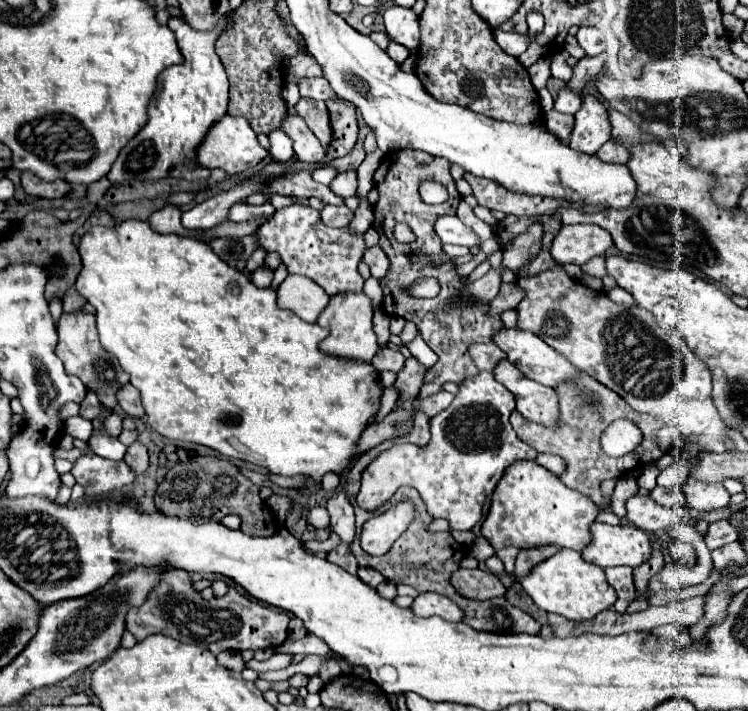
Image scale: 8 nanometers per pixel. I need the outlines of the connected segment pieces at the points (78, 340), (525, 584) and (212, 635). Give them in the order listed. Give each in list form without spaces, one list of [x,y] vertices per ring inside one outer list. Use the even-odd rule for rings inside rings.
[[[82,308],[74,312],[62,312],[58,320],[58,344],[56,344],[56,356],[62,358],[66,372],[78,376],[86,388],[94,390],[102,404],[114,408],[116,406],[116,392],[128,382],[128,374],[122,370],[122,366],[112,358],[98,340],[96,332],[96,318],[92,314],[86,314]]]
[[[560,550],[552,558],[540,562],[520,584],[540,610],[564,616],[572,622],[586,622],[616,602],[616,592],[606,582],[604,570],[584,562],[580,552],[574,550]]]
[[[174,570],[162,574],[140,608],[128,610],[126,628],[138,642],[148,634],[166,634],[180,642],[208,648],[212,654],[220,654],[224,650],[242,652],[280,646],[288,638],[288,620],[290,618],[286,612],[272,606],[262,606],[260,602],[240,594],[236,588],[230,588],[230,592],[222,598],[204,600],[192,588],[190,576],[182,570]]]

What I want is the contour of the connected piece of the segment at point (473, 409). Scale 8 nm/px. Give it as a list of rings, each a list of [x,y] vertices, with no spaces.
[[[478,372],[476,376],[466,378],[460,384],[460,390],[458,390],[454,402],[444,412],[440,412],[438,416],[434,416],[430,420],[432,438],[430,438],[428,446],[418,448],[414,444],[396,444],[394,448],[380,454],[364,470],[362,488],[356,496],[356,504],[362,510],[374,512],[390,500],[392,492],[396,492],[398,486],[410,484],[420,492],[422,500],[426,504],[426,512],[432,518],[448,520],[452,530],[472,530],[474,524],[478,524],[482,518],[482,506],[484,506],[486,496],[492,494],[492,490],[496,488],[496,484],[504,476],[504,470],[518,460],[534,460],[538,454],[532,446],[522,442],[516,436],[516,432],[512,430],[508,418],[514,410],[516,410],[514,394],[508,388],[504,388],[504,384],[500,384],[492,372]]]

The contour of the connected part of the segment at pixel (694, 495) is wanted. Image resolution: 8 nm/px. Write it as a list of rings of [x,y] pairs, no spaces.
[[[694,452],[688,458],[690,460],[690,474],[688,474],[688,480],[684,484],[688,508],[696,508],[700,512],[726,508],[730,502],[730,494],[720,482],[710,484],[710,482],[700,482],[700,480],[692,478],[692,470],[696,470],[696,458],[698,458],[698,452]]]

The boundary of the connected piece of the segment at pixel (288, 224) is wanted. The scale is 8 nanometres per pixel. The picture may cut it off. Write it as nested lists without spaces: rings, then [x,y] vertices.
[[[239,202],[231,207],[228,218],[232,222],[239,223],[260,220],[266,216],[272,216],[272,218],[256,234],[258,248],[262,248],[266,254],[278,252],[288,274],[308,276],[318,286],[322,286],[324,292],[330,296],[340,294],[340,292],[362,292],[364,278],[358,272],[358,262],[362,260],[366,252],[364,234],[352,232],[348,226],[330,228],[322,222],[320,210],[314,210],[302,204],[292,204],[274,212],[272,204],[252,206],[246,202]]]

